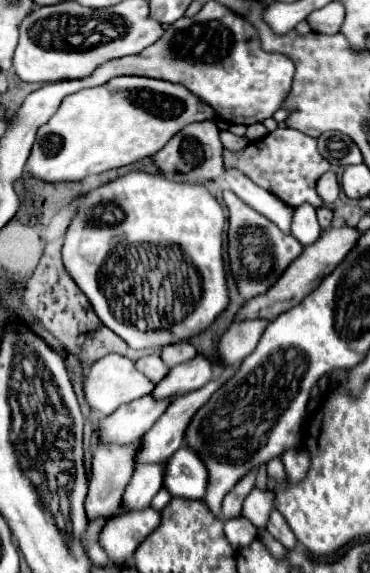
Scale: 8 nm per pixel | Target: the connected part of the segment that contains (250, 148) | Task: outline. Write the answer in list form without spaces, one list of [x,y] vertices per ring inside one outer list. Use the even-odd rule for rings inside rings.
[[[278,127],[276,131],[268,133],[262,141],[248,143],[238,151],[224,149],[224,169],[242,171],[258,187],[272,191],[272,195],[280,197],[286,205],[292,205],[292,207],[298,207],[302,203],[310,203],[314,207],[326,205],[320,201],[316,193],[316,181],[330,169],[330,163],[318,153],[316,139],[296,129]]]

